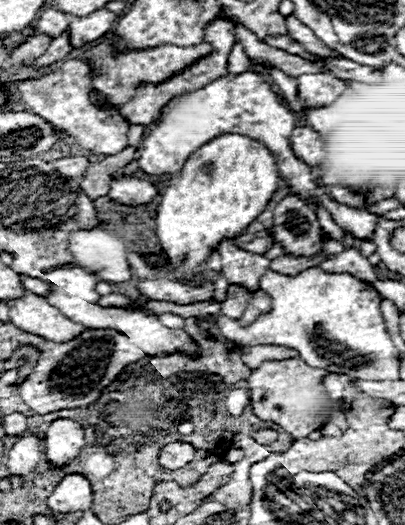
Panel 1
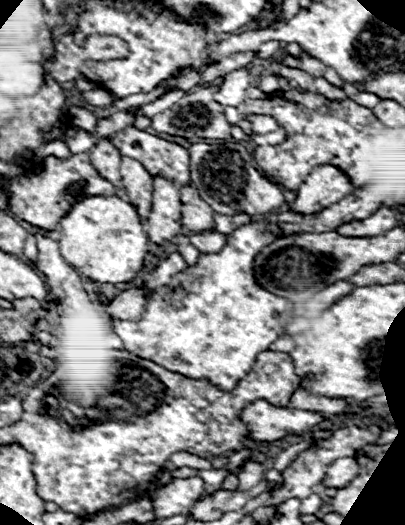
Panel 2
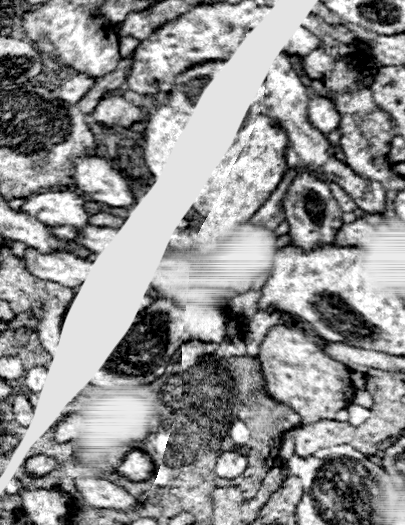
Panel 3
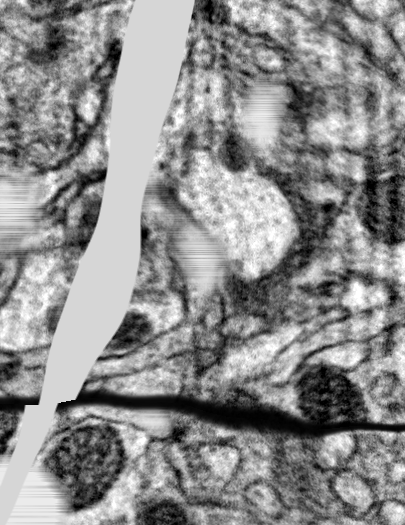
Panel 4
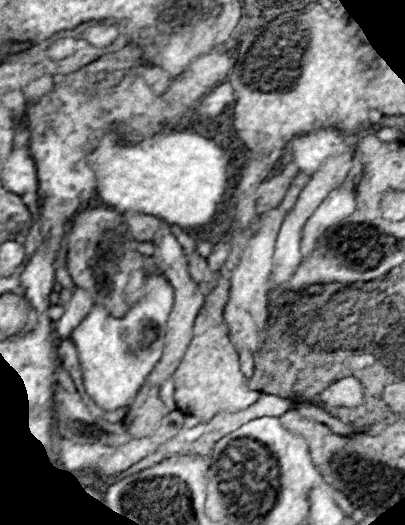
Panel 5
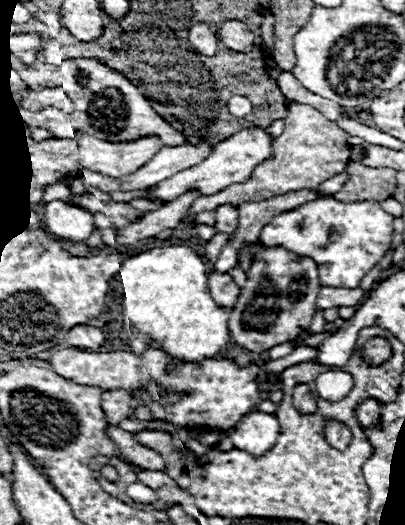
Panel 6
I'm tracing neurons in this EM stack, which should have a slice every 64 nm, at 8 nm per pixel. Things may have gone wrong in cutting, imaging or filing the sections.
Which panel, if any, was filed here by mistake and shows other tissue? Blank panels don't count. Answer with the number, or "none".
2

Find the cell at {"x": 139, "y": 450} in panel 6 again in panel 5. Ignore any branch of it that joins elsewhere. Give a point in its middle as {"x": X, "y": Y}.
{"x": 129, "y": 56}

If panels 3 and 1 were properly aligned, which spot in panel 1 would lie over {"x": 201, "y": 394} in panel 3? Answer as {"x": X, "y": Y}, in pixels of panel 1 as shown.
{"x": 151, "y": 392}

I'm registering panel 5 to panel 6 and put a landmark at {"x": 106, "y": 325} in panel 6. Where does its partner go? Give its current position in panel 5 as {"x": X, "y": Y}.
{"x": 219, "y": 122}

